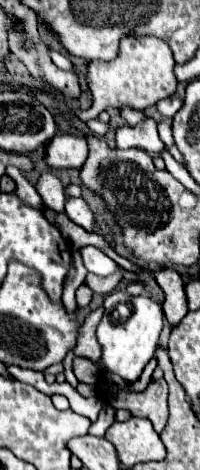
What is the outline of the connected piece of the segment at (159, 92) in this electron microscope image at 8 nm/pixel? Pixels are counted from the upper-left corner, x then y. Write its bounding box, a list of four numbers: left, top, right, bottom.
[76,36,178,120]

